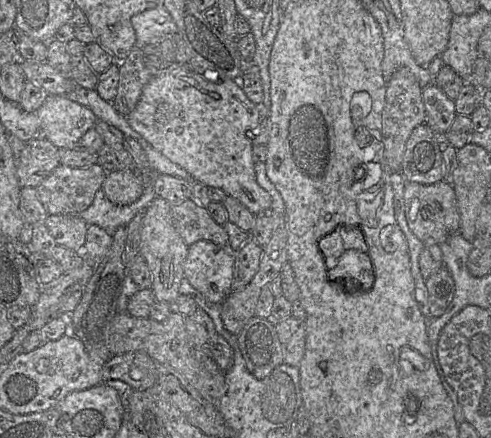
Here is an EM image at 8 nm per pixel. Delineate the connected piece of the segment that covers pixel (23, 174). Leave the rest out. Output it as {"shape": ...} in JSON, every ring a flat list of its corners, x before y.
{"shape":[[46,139,23,142,16,164,20,187,38,187,60,164,59,148,52,142]]}

